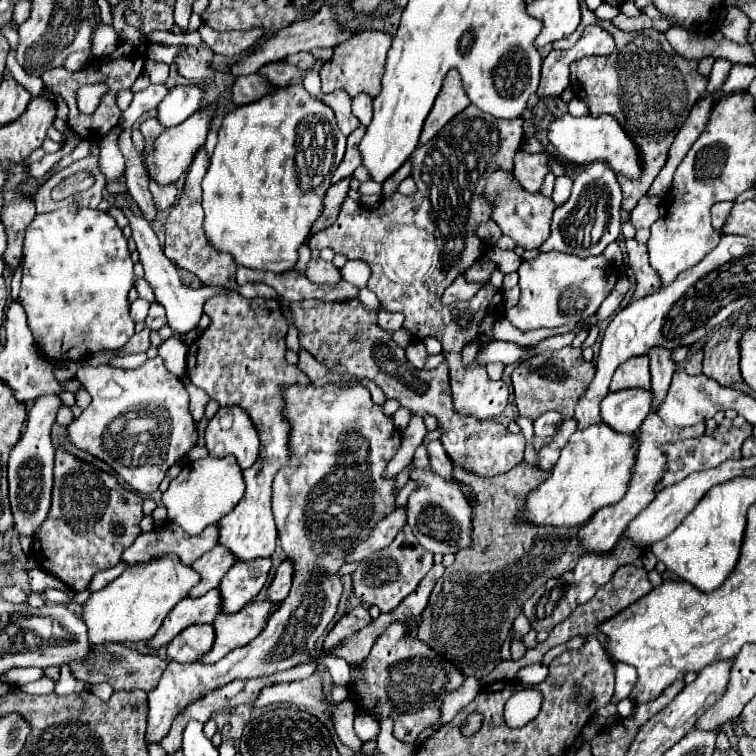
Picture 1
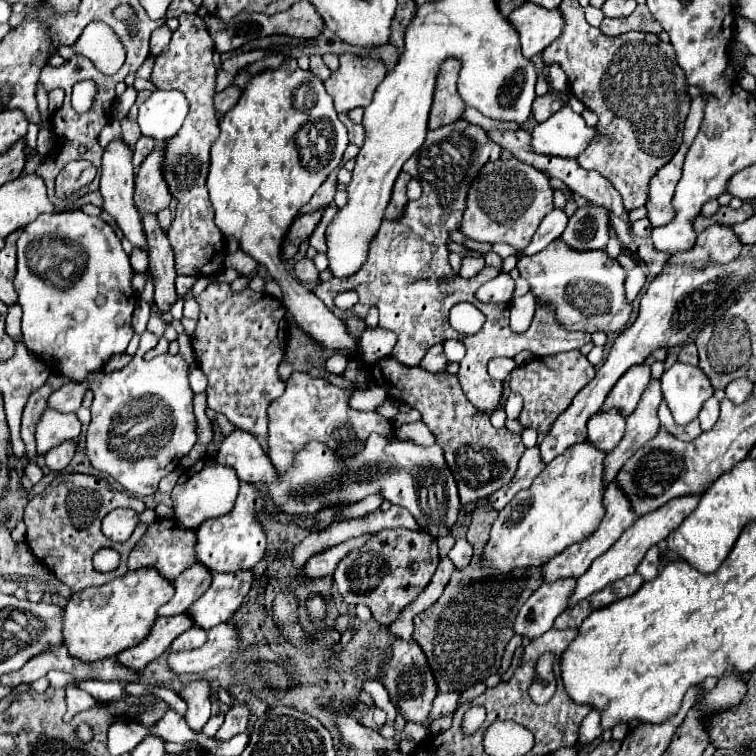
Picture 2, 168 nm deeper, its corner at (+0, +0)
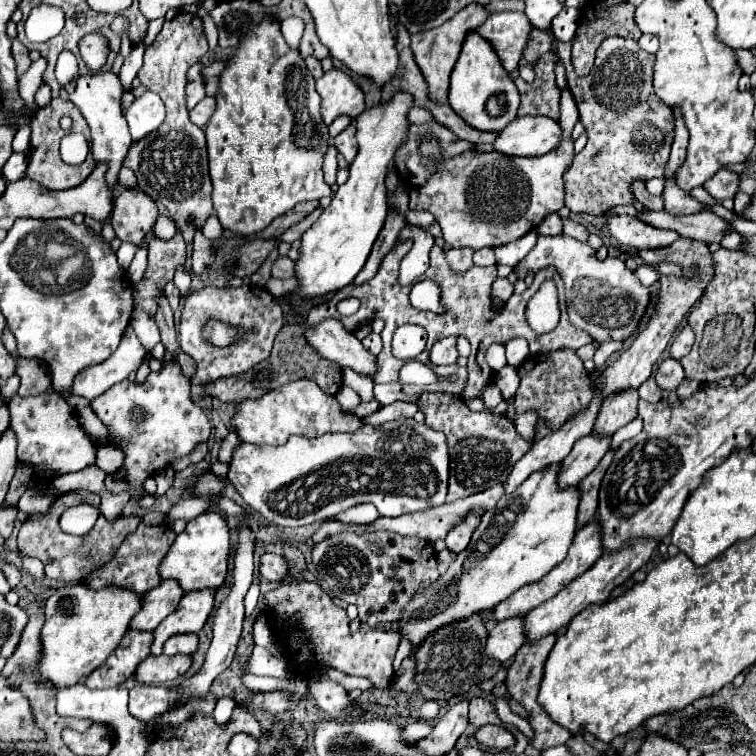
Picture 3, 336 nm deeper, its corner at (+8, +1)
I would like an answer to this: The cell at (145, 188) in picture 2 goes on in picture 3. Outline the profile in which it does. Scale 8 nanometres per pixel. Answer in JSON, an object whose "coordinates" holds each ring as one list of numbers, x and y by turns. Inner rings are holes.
{"coordinates":[[125,188,117,198,111,224,121,242,141,244,143,236,153,230,159,216,157,204,139,188]]}

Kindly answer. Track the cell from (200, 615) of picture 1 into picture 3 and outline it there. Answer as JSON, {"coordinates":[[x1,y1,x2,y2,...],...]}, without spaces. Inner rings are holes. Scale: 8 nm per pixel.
{"coordinates":[[127,632,119,648,107,658,105,664,95,668,87,678,85,686,89,688,111,688,121,686,127,678,133,676,135,666,151,654,151,636,153,632]]}

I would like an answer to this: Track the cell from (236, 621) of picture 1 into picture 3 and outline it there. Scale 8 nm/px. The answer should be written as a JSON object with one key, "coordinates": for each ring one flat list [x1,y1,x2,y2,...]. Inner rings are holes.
{"coordinates":[[147,656,135,670,135,678,143,684,171,684,181,678,193,664,193,656]]}

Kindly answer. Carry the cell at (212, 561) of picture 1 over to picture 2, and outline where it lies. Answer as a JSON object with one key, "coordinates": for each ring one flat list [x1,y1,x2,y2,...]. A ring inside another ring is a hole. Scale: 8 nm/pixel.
{"coordinates":[[195,563,191,565,191,569,185,569,175,581,171,581,171,585,175,587,175,595,169,603,165,603,159,609,159,615,165,617,183,613,187,607,191,607,197,601,197,597,203,595,211,585,211,573,207,573,203,565]]}

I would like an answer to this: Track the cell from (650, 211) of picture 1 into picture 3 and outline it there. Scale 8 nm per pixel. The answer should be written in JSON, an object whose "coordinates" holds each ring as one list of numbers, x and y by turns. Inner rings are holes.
{"coordinates":[[665,178,665,190,661,194,663,204,665,204,665,212,669,214,695,214,703,208,701,202,697,202,695,198,691,198,689,194,685,194,673,178]]}

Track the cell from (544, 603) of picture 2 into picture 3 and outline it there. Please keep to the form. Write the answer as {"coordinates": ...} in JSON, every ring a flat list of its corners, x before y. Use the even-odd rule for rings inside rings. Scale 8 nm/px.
{"coordinates":[[515,616,515,620,501,620,499,624,493,626,493,630,489,632,487,648,485,648,489,658,507,662,517,652,517,648,525,640,523,618,525,616]]}

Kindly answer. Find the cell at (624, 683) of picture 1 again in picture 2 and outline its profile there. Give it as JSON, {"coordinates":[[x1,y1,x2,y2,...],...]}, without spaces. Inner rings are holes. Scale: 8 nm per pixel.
{"coordinates":[[591,711,583,723,581,723,581,733,579,733,579,743,591,743,593,739,597,739,601,735,601,725,599,725,599,713]]}

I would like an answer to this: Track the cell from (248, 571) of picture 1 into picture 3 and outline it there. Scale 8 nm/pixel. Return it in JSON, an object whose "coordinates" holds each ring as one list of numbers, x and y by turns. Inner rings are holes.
{"coordinates":[[203,588,203,592,185,592,175,612,171,612,157,628,155,628,155,640,151,646,151,654,161,654,163,642,173,634,183,632,201,632,207,618,213,612,217,588]]}

